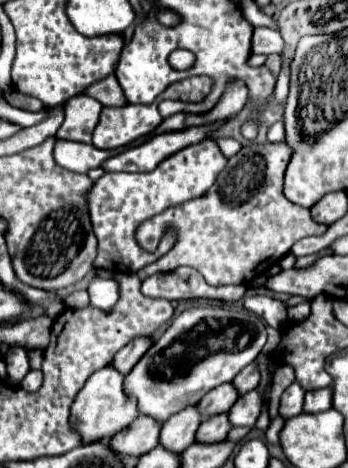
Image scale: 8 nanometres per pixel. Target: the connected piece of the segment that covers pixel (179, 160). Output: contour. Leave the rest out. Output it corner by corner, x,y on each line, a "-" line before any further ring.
206,139
166,157
154,171
102,175
88,193
90,219
98,239
98,257
94,267
102,267
112,273
136,273
144,265
156,261
154,253
148,253
138,245
138,225
168,207
202,197
214,185
218,173
226,167
226,161
228,159
222,155
218,143
214,139

